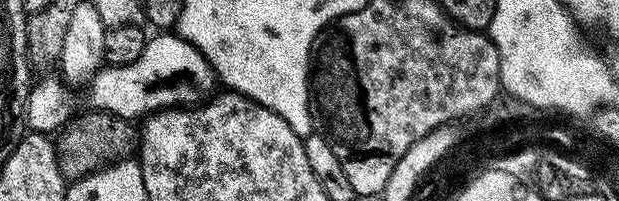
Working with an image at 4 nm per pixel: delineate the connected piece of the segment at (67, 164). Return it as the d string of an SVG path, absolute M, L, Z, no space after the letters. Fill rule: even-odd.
M101 111L89 112L83 117L75 116L56 137L58 166L62 176L70 183L87 177L89 173L96 173L107 165L127 160L136 149L136 129L130 126L133 124L127 118Z

